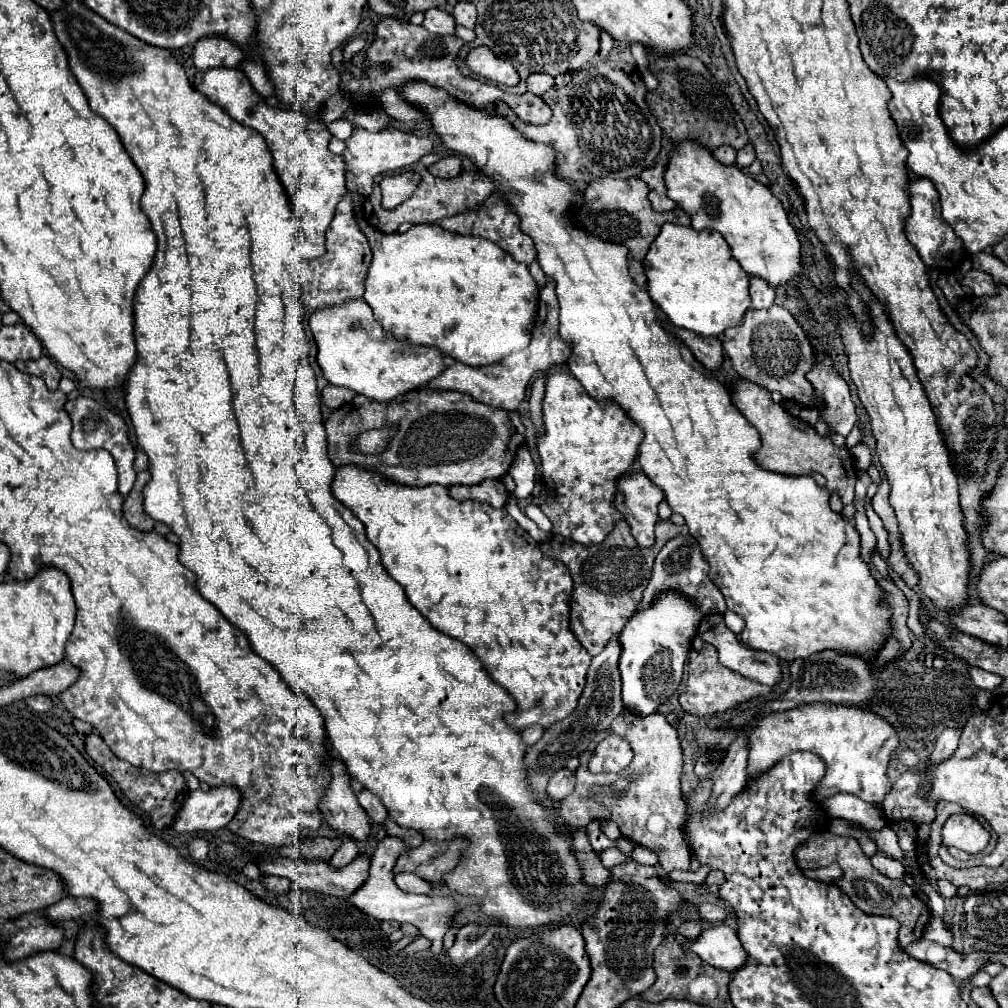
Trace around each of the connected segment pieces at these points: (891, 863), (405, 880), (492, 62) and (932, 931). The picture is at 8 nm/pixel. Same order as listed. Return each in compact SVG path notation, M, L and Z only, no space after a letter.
M874 853L874 855L870 857L870 861L872 861L872 865L874 865L876 869L880 869L880 873L884 873L884 875L888 875L888 877L902 879L904 873L906 873L906 869L904 869L904 865L902 865L900 861L890 859L890 857L884 855L884 853Z
M400 873L394 877L396 879L396 885L402 889L402 891L408 891L408 893L416 893L416 895L430 895L434 891L434 885L430 881L424 881L422 877L416 877L414 873Z
M476 47L466 57L466 65L478 75L492 79L498 85L517 85L520 81L516 69L508 61L500 61L488 47Z
M930 919L928 929L924 933L924 939L934 941L938 945L950 945L952 943L952 933L948 931L948 927L942 919Z

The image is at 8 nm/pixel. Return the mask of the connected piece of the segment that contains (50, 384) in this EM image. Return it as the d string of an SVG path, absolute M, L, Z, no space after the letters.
M40 357L40 359L32 361L32 375L44 379L44 383L46 383L46 387L50 391L56 391L58 389L60 371L58 371L58 367L48 357Z

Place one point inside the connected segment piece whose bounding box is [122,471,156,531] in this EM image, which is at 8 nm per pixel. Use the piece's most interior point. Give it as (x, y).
(133, 511)

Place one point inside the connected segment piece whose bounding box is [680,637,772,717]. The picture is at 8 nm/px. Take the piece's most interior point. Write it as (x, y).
(712, 688)

